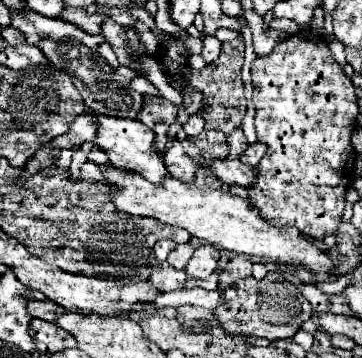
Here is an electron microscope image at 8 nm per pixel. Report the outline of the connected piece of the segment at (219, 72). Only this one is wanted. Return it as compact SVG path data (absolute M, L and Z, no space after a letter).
M234 39L222 45L220 57L206 65L200 71L192 71L190 85L204 93L204 107L200 111L202 119L206 121L206 129L218 129L226 135L236 131L246 115L246 97L244 97L244 83L242 83L242 65L244 65L244 41Z

